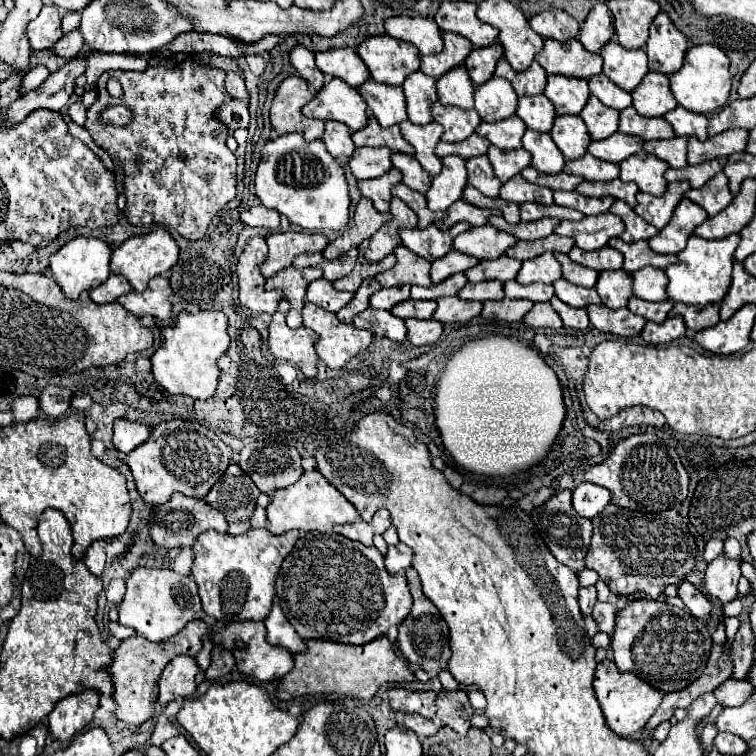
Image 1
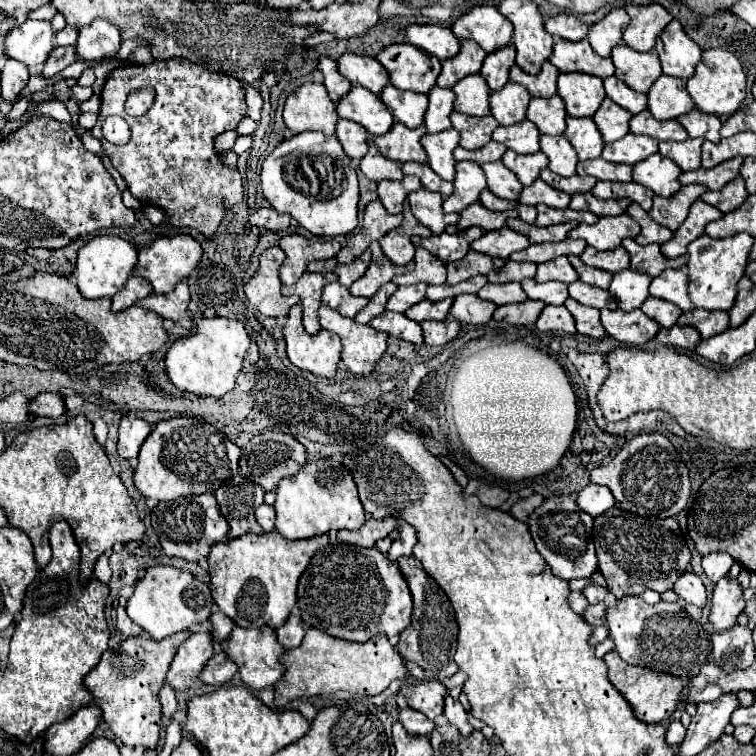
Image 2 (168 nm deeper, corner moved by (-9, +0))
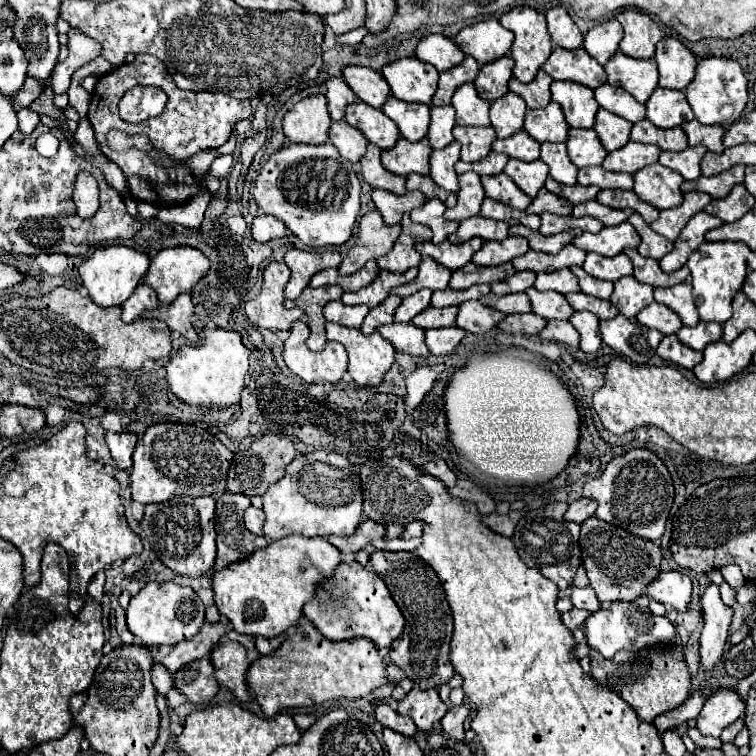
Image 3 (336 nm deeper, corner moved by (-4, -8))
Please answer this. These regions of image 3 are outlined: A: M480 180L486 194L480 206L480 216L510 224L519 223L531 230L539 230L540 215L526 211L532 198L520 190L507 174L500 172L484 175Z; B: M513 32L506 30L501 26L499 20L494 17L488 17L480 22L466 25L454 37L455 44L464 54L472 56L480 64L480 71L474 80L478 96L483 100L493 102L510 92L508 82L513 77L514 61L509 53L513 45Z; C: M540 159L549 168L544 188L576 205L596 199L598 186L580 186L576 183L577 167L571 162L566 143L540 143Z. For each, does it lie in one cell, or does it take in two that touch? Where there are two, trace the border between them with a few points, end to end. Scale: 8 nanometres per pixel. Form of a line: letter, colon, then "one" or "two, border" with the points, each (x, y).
A: two, border (486, 198), (495, 199), (525, 211)
B: two, border (508, 54), (494, 60), (480, 65)
C: two, border (548, 177), (550, 176), (566, 185), (575, 183)

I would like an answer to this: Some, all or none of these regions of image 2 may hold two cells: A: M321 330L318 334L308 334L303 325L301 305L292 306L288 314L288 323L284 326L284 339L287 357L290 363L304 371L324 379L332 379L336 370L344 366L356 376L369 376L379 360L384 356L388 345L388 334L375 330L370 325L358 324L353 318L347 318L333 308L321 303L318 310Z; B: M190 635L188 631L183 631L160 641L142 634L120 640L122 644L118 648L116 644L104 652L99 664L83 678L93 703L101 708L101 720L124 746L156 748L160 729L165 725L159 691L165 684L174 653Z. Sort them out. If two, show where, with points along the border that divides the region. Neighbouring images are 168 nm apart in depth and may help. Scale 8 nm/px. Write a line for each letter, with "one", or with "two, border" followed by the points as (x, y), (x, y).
A: two, border (321, 329), (332, 331), (340, 339), (342, 345), (340, 352), (341, 363)
B: one

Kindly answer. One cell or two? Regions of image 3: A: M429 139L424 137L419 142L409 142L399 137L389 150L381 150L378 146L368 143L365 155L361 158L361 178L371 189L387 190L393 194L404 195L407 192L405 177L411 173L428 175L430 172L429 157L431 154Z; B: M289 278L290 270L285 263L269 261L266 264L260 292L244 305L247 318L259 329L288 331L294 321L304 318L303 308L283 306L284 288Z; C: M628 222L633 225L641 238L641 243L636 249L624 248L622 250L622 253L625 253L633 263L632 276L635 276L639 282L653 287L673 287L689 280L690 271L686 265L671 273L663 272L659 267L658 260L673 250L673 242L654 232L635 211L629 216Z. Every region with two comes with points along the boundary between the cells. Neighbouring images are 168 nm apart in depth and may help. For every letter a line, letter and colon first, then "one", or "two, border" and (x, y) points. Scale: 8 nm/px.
A: two, border (381, 150), (380, 163), (393, 173), (404, 177)
B: one
C: two, border (635, 249), (642, 255), (653, 257), (657, 261)

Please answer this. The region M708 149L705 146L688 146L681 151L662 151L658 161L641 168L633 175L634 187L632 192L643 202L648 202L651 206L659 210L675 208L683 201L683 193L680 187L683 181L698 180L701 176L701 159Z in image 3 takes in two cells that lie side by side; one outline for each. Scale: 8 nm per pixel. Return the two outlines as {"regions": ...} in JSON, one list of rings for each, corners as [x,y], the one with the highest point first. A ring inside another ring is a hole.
{"regions":[[[[688,146],[681,151],[662,151],[658,161],[661,165],[678,172],[684,181],[698,180],[701,176],[701,159],[708,149],[705,146]]],[[[659,161],[641,168],[633,175],[632,192],[643,202],[659,210],[675,208],[683,201],[680,187],[683,177],[678,172],[661,165]]]]}

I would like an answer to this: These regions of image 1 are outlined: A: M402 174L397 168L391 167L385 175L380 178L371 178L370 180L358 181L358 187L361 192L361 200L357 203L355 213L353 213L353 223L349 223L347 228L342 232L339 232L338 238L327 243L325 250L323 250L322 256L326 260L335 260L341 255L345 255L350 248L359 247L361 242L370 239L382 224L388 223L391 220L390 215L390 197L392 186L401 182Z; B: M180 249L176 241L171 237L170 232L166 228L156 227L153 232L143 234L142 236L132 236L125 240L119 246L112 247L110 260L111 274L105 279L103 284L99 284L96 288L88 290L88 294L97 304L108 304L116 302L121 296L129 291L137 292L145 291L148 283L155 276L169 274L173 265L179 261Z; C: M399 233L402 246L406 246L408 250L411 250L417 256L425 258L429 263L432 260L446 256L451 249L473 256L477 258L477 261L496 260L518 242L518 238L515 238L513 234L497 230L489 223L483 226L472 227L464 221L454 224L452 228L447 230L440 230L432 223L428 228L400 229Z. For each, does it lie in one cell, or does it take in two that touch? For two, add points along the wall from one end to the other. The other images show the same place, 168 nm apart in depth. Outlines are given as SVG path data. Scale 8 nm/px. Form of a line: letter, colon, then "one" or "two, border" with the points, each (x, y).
A: two, border (362, 197), (368, 197), (378, 211), (389, 211)
B: two, border (111, 273), (120, 274), (132, 289)
C: two, border (472, 227), (461, 232), (452, 240), (452, 248)

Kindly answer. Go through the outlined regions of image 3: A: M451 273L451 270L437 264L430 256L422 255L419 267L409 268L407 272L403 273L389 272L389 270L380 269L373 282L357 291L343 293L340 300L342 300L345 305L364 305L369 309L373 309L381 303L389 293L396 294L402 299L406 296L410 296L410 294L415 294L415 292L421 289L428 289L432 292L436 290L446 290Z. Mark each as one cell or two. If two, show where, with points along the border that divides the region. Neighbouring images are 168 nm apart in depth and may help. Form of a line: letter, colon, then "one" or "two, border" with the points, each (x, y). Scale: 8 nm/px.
A: two, border (418, 267), (415, 277), (410, 281), (396, 285), (390, 292)

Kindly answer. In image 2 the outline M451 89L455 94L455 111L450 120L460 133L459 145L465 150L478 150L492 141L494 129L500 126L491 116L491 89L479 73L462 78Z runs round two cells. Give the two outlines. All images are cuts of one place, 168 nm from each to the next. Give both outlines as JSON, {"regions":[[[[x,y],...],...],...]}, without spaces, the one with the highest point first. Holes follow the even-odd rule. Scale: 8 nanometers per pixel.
{"regions":[[[[481,74],[466,76],[451,89],[455,94],[455,111],[470,117],[491,115],[489,105],[491,89]]],[[[453,111],[450,115],[453,128],[460,133],[459,145],[465,150],[478,150],[492,141],[492,133],[500,124],[491,115],[470,117]]]]}

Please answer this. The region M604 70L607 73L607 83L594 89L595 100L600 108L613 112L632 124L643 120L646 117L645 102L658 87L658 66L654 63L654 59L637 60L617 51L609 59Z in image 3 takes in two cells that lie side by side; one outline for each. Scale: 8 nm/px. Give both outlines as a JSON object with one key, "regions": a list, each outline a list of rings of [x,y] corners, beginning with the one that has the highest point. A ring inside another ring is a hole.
{"regions":[[[[617,51],[604,70],[608,84],[623,88],[643,105],[658,87],[658,66],[654,59],[637,60]]],[[[603,84],[594,89],[594,94],[600,108],[625,118],[629,123],[635,124],[646,117],[645,105],[617,85]]]]}

